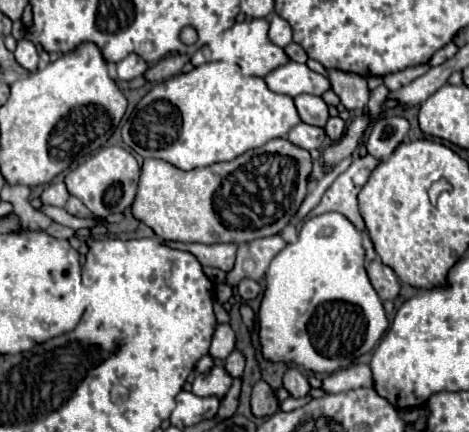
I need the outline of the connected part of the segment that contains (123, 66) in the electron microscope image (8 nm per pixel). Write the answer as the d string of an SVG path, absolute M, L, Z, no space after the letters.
M128 54L116 66L118 66L118 78L120 80L132 80L136 76L142 76L148 70L148 64L138 54Z

